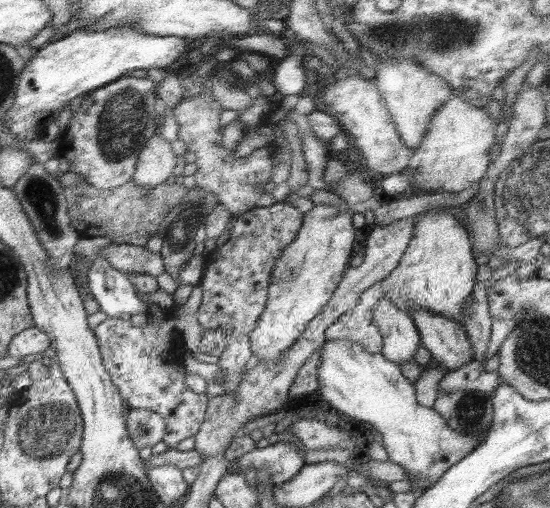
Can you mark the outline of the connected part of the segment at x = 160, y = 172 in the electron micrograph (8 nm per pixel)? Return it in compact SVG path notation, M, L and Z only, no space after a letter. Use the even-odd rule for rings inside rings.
M162 134L151 136L151 144L143 148L137 158L137 172L134 183L146 188L163 184L177 164L177 156L171 150L171 143Z

